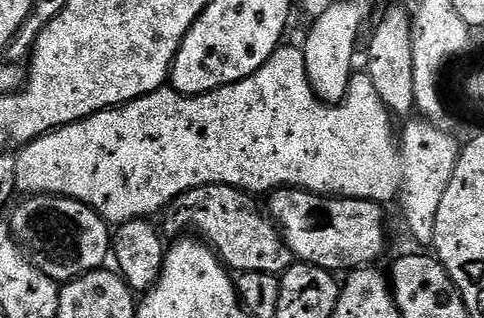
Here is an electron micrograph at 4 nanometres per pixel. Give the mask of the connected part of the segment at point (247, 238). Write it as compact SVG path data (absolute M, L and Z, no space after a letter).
M203 185L191 189L187 193L183 193L178 199L174 199L163 212L165 218L165 227L163 223L163 231L166 236L181 237L194 227L196 234L200 236L204 242L208 243L217 253L218 259L229 268L230 272L240 273L271 273L280 276L281 272L288 267L294 266L295 260L291 249L285 244L285 239L281 235L281 230L277 224L269 218L268 214L256 203L254 196L248 191L241 191L238 187L231 185Z

